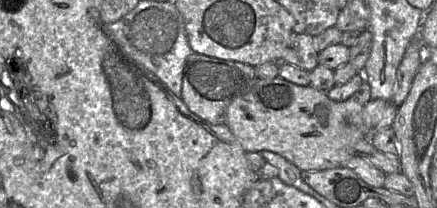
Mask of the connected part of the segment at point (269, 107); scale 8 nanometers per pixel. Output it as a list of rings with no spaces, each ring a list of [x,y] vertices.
[[[277,76],[274,79],[257,79],[251,89],[235,98],[227,107],[225,124],[246,152],[271,151],[294,164],[301,171],[321,171],[345,167],[355,155],[355,144],[368,139],[363,121],[363,110],[371,100],[371,88],[363,81],[359,89],[347,100],[331,100],[326,92],[312,86],[301,86]]]

